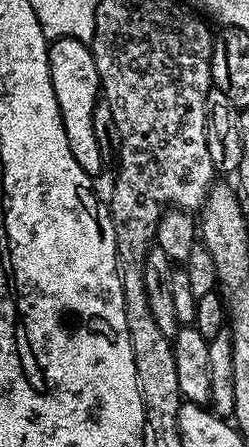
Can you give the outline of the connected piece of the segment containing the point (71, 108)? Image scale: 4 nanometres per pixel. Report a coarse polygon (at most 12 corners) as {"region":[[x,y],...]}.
{"region":[[54,38],[51,84],[75,164],[103,170],[92,112],[102,88],[90,43]]}

